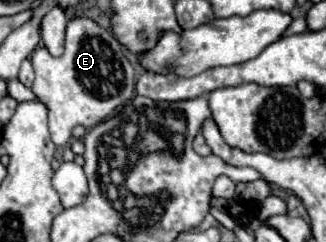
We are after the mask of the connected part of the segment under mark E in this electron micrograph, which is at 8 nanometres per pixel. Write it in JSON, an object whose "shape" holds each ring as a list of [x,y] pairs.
{"shape":[[[81,16],[81,18],[71,18],[67,22],[67,38],[65,38],[63,56],[55,58],[45,48],[39,46],[33,52],[31,62],[35,70],[35,80],[33,80],[31,90],[49,108],[49,132],[51,132],[51,140],[57,146],[67,146],[71,142],[71,130],[75,126],[81,124],[85,128],[93,128],[95,124],[107,120],[115,112],[117,106],[129,104],[135,94],[135,70],[125,54],[125,48],[117,42],[117,38],[109,30],[101,28],[93,18]]]}

